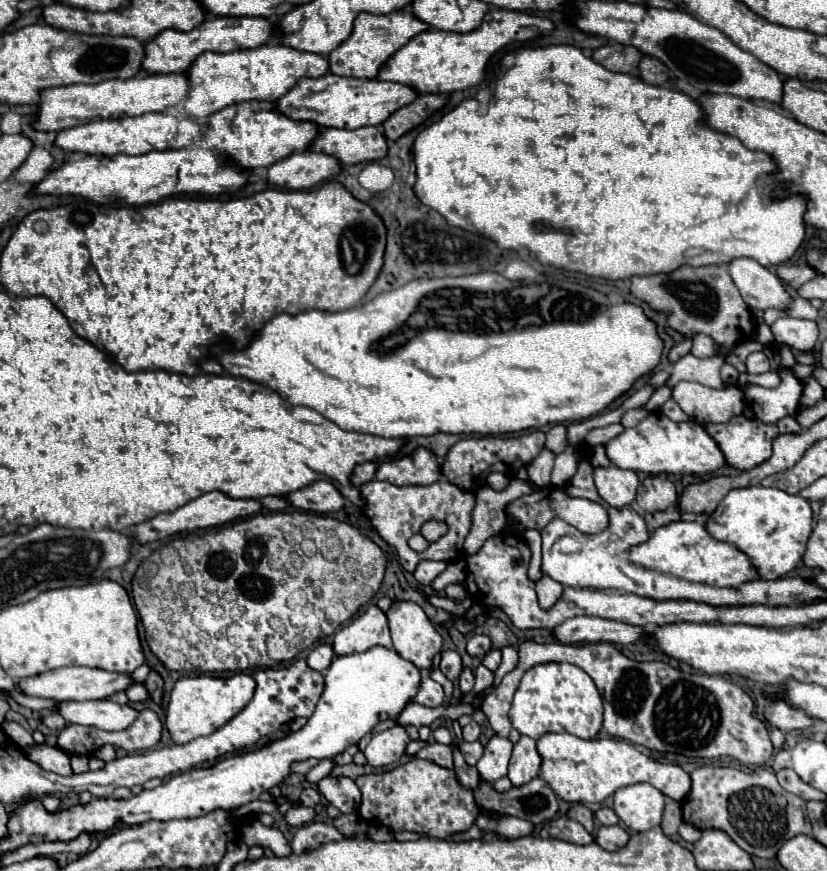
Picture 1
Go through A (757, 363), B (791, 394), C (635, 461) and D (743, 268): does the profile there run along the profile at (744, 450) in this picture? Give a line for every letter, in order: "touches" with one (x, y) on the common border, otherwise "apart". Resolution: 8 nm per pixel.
A: apart
B: touches (776, 422)
C: touches (716, 444)
D: apart

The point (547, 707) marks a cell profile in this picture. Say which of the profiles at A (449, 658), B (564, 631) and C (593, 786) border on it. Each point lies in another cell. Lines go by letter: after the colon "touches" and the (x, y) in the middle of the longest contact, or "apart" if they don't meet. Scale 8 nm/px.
A: apart
B: apart
C: touches (568, 733)

